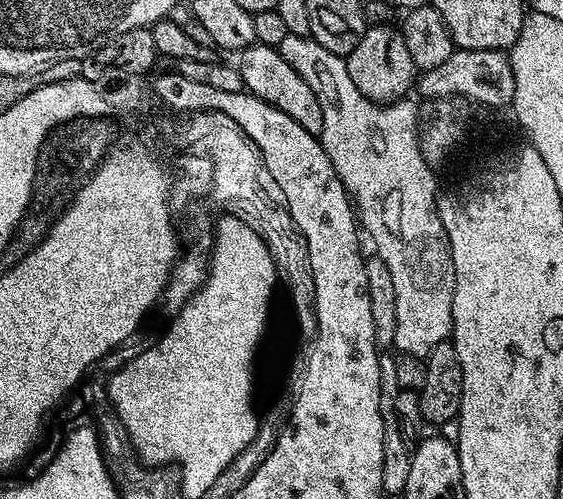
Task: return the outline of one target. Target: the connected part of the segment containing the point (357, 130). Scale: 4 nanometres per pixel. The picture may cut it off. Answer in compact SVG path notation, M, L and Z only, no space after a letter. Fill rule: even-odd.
M287 34L280 45L279 50L283 57L283 61L290 63L295 69L295 73L299 73L299 77L303 77L303 81L307 81L307 85L311 85L311 93L315 93L315 97L319 97L319 109L323 109L323 129L319 136L321 140L321 148L325 150L327 157L332 161L335 173L343 181L343 185L349 193L354 208L359 212L359 223L363 228L364 234L366 231L366 233L373 238L373 243L377 246L377 251L375 251L376 258L387 261L387 269L391 269L391 281L395 284L395 321L397 322L395 337L393 338L393 347L403 355L419 355L427 357L431 353L431 349L435 349L435 345L446 342L446 340L450 338L453 329L455 265L453 264L453 254L451 253L449 239L445 236L445 230L441 224L441 217L437 212L437 200L439 195L437 191L437 179L433 176L436 174L434 168L430 167L428 161L426 161L421 152L418 104L416 102L413 104L411 101L412 98L406 97L398 99L396 103L378 105L375 101L363 97L363 93L359 93L359 85L355 85L355 81L351 81L351 73L347 73L345 59L340 55L331 53L327 49L323 49L323 45L319 45L308 34Z

